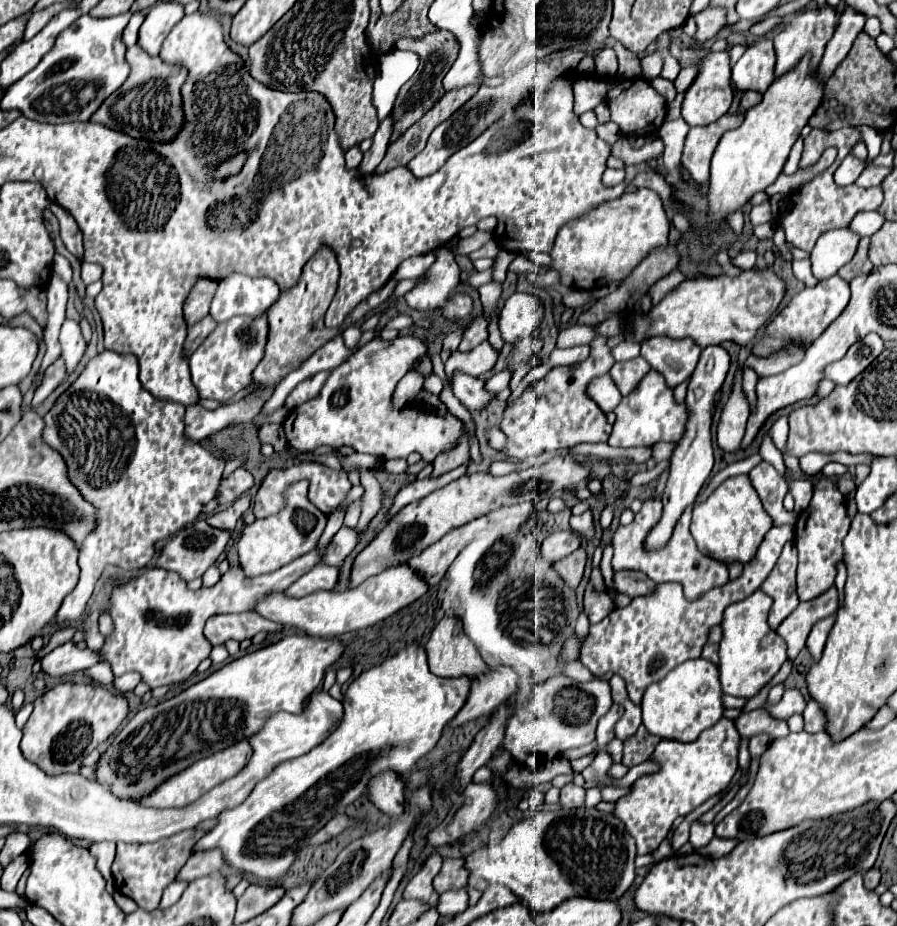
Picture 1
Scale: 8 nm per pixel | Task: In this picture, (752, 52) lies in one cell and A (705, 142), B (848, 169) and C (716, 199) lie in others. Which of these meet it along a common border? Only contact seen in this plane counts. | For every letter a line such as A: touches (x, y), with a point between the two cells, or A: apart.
A: apart
B: apart
C: touches (769, 86)

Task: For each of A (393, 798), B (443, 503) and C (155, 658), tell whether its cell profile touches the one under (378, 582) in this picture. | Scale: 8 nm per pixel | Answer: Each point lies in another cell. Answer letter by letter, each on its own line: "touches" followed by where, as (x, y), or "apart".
A: apart
B: touches (378, 573)
C: touches (264, 595)

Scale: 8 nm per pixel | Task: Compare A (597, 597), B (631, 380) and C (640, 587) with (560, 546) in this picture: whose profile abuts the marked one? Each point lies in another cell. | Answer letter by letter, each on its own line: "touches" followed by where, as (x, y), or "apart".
A: apart
B: apart
C: apart

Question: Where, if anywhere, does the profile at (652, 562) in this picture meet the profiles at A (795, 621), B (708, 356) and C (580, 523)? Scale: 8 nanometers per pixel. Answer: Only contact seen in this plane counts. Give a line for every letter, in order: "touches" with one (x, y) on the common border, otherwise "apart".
A: apart
B: touches (658, 523)
C: apart

